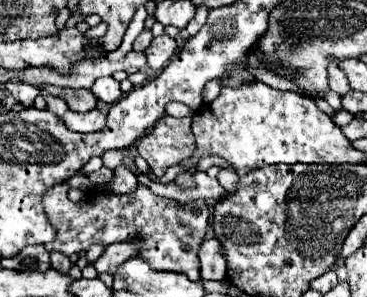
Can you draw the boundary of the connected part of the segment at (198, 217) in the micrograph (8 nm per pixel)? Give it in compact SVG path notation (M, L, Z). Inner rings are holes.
M57 183L49 187L43 195L45 215L57 233L57 237L51 243L45 243L45 249L49 253L61 251L65 255L73 255L79 251L87 251L91 243L107 247L111 243L141 239L137 257L145 259L151 265L151 269L185 273L191 281L201 279L197 251L205 239L210 219L207 203L203 199L177 203L155 195L147 185L139 185L129 195L107 195L105 191L91 191L85 199L73 203L67 197L67 191L67 183Z

